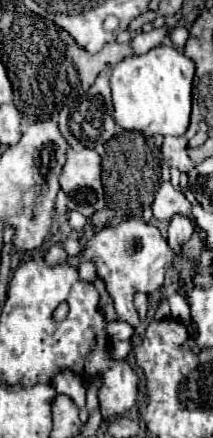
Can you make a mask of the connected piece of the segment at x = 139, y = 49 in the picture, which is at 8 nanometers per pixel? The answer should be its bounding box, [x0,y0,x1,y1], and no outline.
[131,28,167,54]

